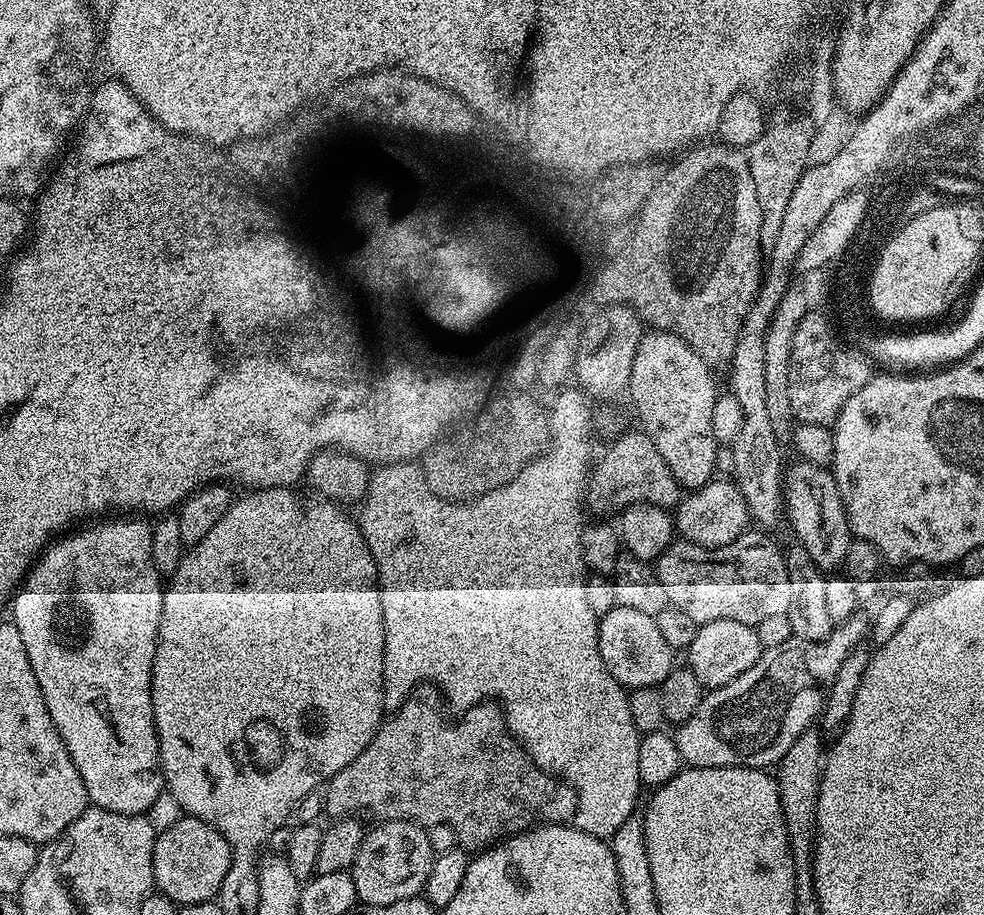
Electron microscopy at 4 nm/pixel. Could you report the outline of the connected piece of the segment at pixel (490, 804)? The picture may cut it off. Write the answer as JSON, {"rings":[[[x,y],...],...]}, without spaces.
{"rings":[[[424,686],[381,723],[370,746],[366,746],[350,766],[338,770],[338,774],[327,781],[328,792],[323,793],[323,798],[329,817],[352,818],[360,814],[356,812],[369,812],[380,822],[411,820],[425,829],[435,824],[448,824],[454,830],[457,845],[465,850],[483,850],[509,836],[544,824],[571,825],[575,821],[576,791],[552,773],[543,772],[529,758],[520,741],[509,732],[499,703],[475,704],[459,713],[456,719],[460,720],[453,724],[444,720],[439,704],[442,704],[441,697],[431,687]]]}

